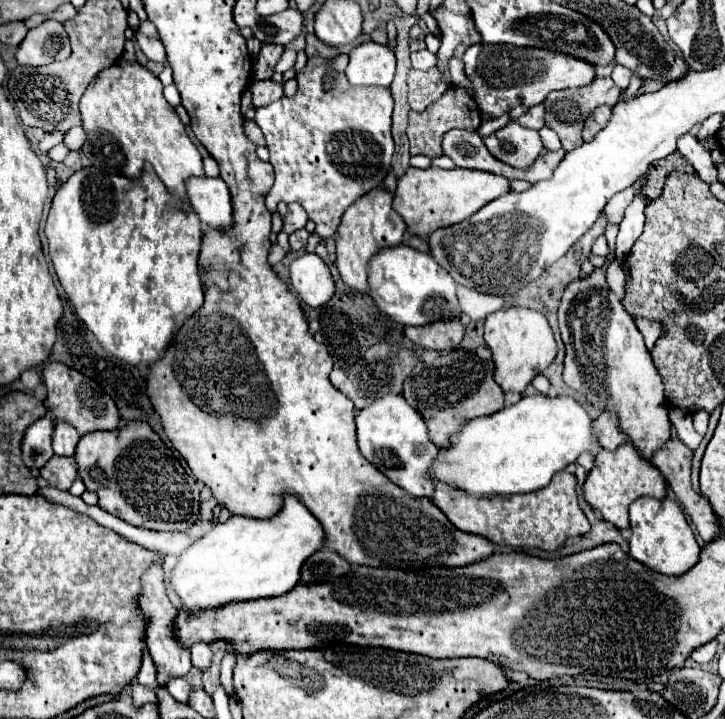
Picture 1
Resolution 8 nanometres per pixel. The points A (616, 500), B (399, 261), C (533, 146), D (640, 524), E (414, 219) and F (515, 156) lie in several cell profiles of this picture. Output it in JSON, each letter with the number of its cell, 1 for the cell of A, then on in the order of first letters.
{"A":1,"B":2,"C":3,"D":4,"E":5,"F":3}

